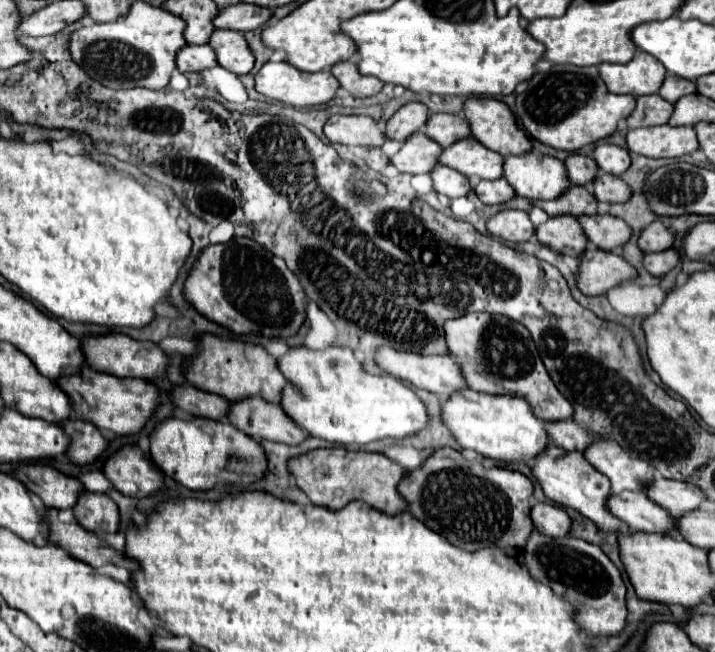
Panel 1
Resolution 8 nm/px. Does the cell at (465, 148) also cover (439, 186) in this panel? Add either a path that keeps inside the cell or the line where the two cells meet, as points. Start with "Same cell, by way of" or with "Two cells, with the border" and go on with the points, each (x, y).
Two cells, with the border (437, 164), (451, 167), (472, 180)

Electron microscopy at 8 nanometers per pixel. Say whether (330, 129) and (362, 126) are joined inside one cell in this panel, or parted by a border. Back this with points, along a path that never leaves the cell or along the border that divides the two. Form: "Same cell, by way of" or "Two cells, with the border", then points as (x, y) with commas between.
Same cell, by way of (346, 127)

